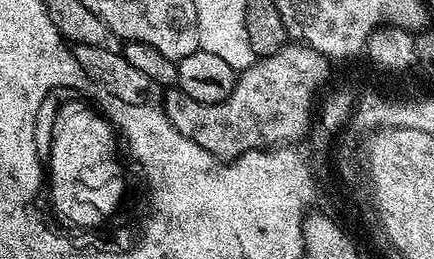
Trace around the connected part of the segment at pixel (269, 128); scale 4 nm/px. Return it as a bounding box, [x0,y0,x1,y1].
[164,42,331,161]

